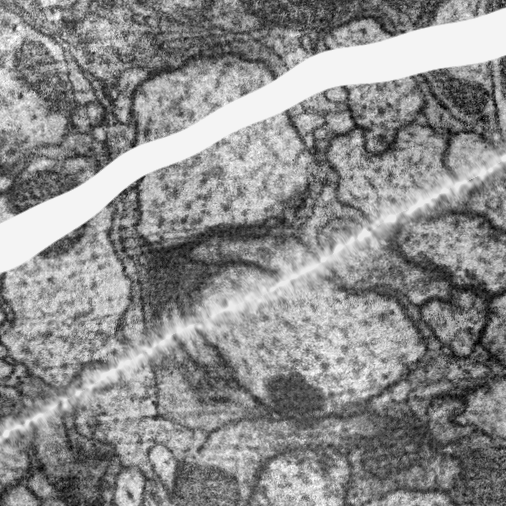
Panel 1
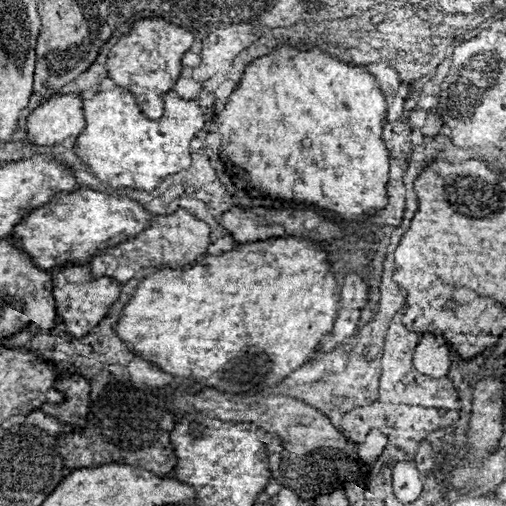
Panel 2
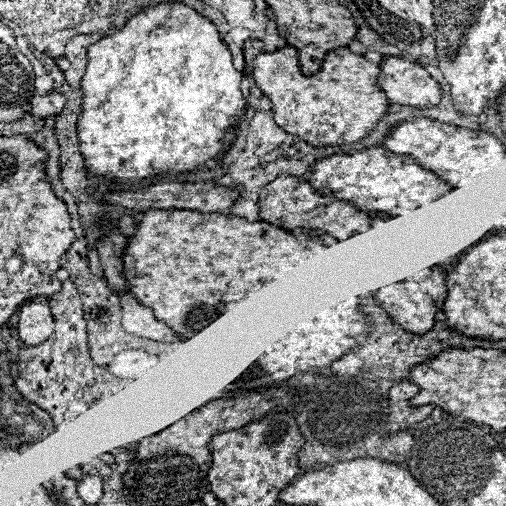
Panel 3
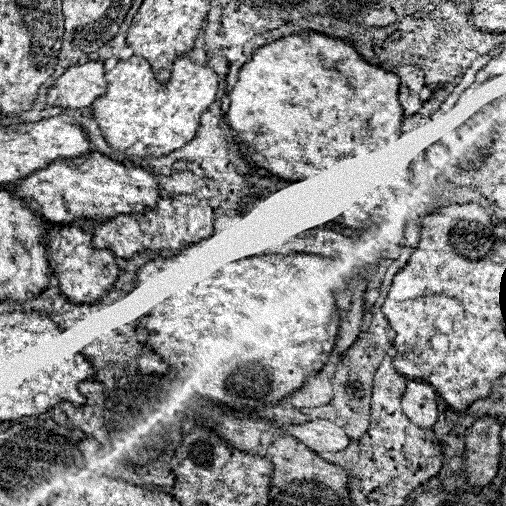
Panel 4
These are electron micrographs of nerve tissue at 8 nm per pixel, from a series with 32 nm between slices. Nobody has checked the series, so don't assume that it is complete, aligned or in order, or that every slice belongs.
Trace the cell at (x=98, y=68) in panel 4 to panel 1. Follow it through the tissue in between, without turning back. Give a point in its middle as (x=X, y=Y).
(x=470, y=155)

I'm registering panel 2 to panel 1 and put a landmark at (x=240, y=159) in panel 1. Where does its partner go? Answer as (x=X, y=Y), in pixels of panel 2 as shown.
(x=285, y=130)

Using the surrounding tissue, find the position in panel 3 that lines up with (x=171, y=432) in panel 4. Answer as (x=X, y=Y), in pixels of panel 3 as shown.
(x=303, y=414)

